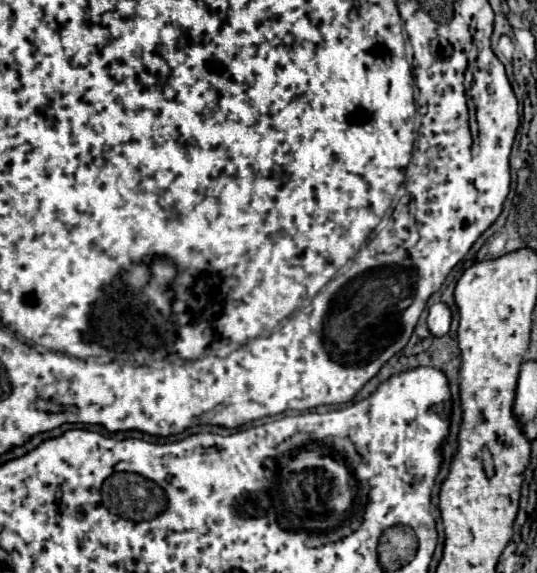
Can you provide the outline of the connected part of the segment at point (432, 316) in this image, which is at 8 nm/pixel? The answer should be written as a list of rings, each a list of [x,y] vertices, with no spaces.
[[[438,301],[430,307],[430,313],[428,313],[428,325],[434,325],[434,327],[428,327],[432,335],[436,337],[442,337],[448,333],[450,329],[450,321],[452,321],[452,313],[448,309],[446,303]]]

